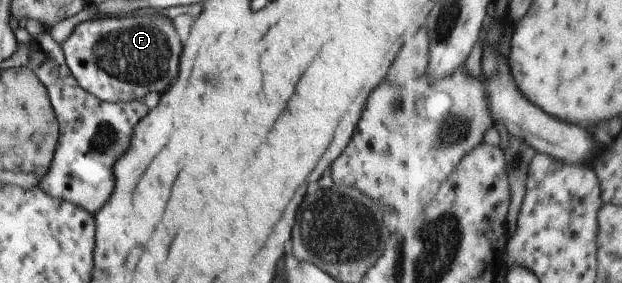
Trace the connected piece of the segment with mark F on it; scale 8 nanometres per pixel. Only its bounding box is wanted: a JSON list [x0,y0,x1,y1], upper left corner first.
[59,16,180,103]

